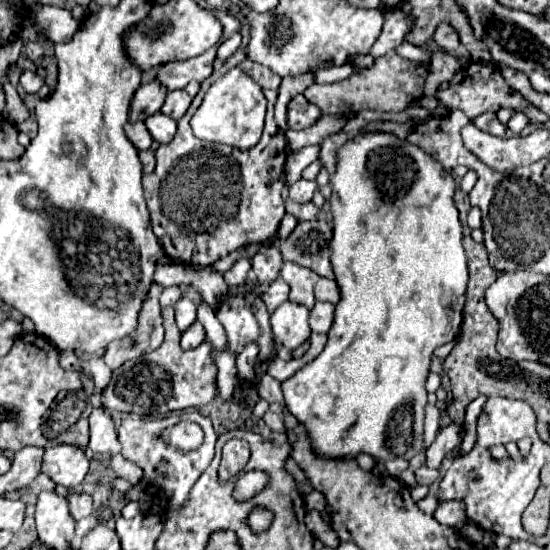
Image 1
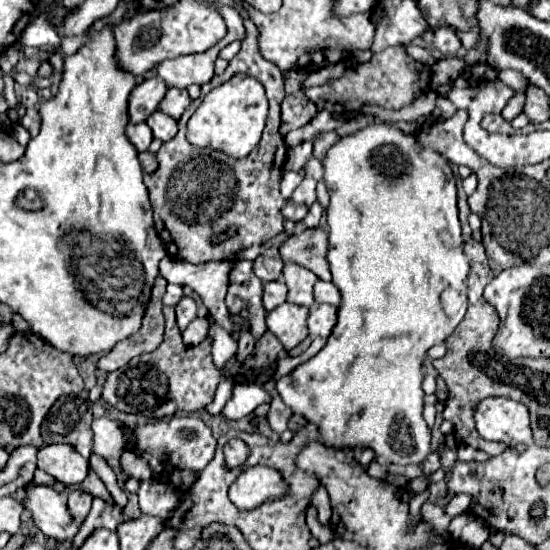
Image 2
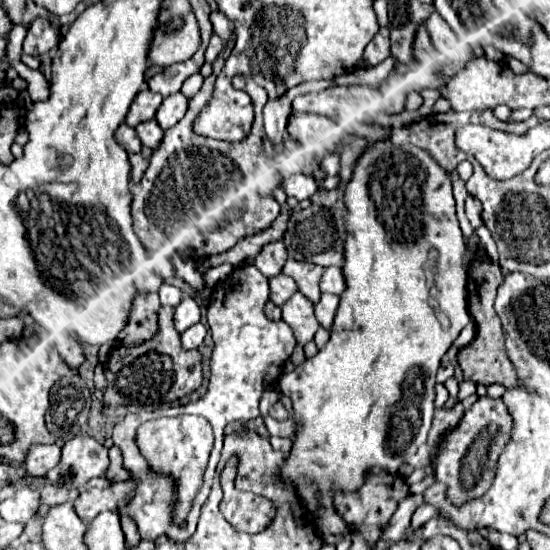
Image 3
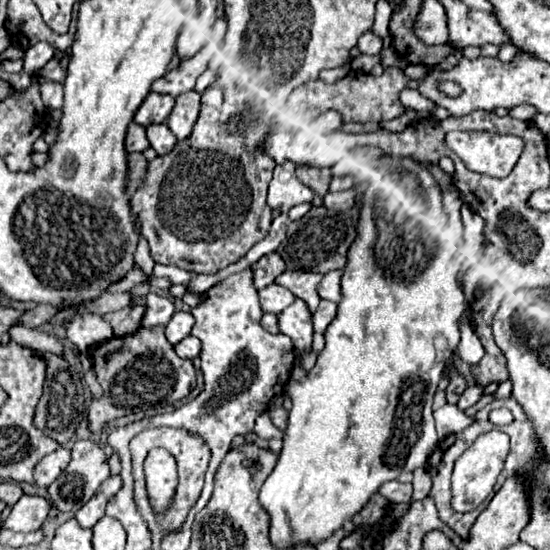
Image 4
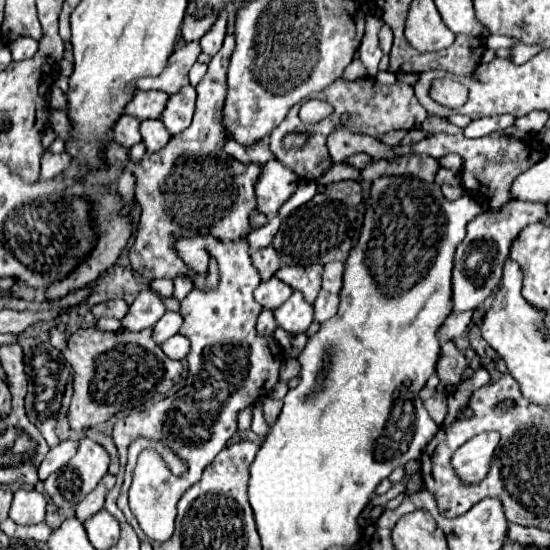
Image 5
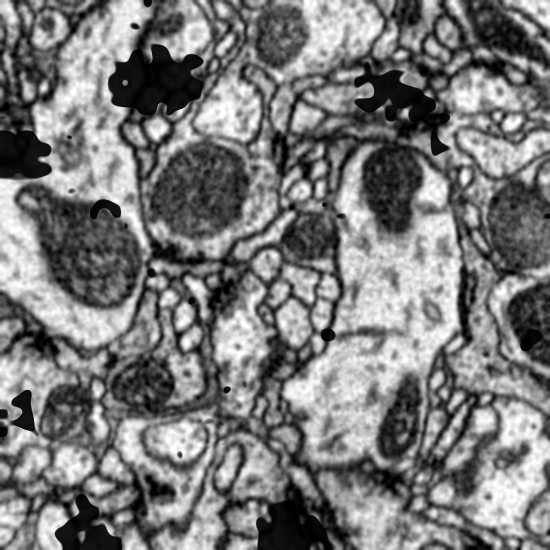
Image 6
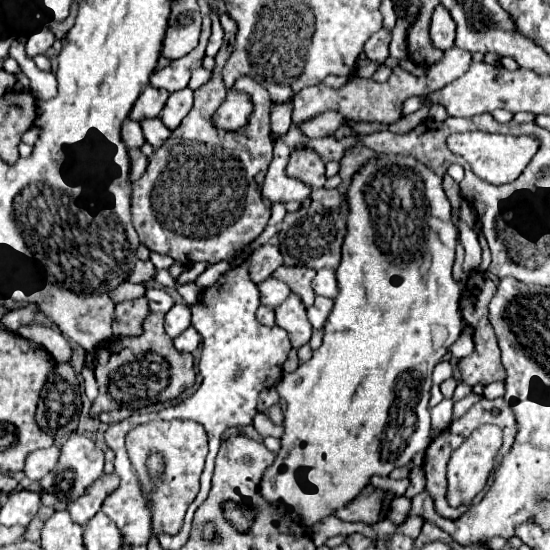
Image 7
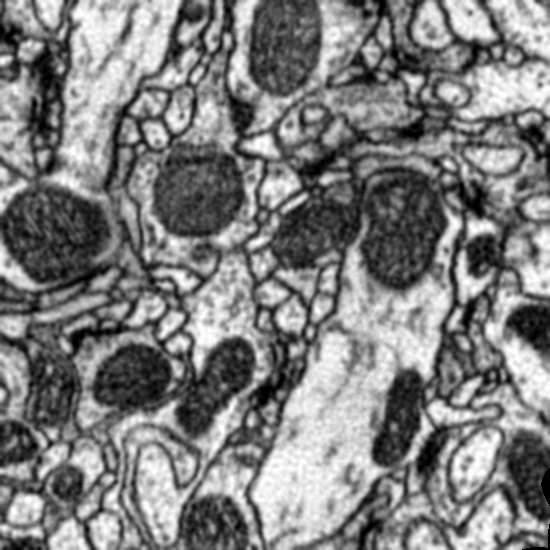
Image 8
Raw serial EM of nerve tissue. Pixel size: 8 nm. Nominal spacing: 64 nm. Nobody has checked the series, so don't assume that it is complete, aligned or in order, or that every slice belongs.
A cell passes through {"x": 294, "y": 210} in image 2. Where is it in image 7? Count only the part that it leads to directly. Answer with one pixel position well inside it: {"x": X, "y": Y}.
{"x": 330, "y": 199}

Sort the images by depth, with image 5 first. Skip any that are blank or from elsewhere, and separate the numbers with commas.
5, 8, 4, 7, 3, 6, 1, 2

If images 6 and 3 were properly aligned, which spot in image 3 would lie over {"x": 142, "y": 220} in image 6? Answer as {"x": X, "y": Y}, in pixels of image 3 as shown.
{"x": 137, "y": 224}

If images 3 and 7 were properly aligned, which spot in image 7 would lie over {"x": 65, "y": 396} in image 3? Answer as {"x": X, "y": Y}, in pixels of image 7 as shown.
{"x": 60, "y": 400}

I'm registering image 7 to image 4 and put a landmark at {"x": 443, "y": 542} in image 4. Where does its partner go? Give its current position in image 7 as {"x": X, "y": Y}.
{"x": 437, "y": 537}

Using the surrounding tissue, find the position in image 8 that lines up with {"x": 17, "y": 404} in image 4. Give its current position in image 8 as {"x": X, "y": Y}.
{"x": 11, "y": 399}

